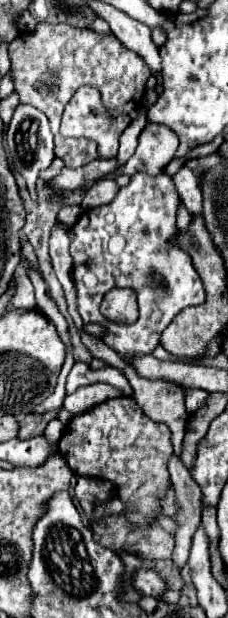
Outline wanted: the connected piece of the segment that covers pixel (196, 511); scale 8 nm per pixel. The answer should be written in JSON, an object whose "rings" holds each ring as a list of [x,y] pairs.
{"rings":[[[175,456],[169,460],[169,474],[171,474],[173,488],[175,488],[177,508],[179,508],[175,514],[177,528],[173,532],[173,538],[175,538],[173,562],[179,570],[183,570],[183,566],[187,564],[193,532],[201,524],[201,488],[191,478],[183,462],[177,460]]]}

